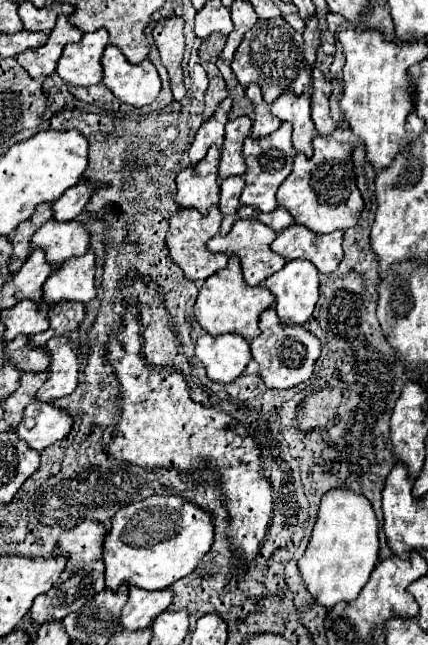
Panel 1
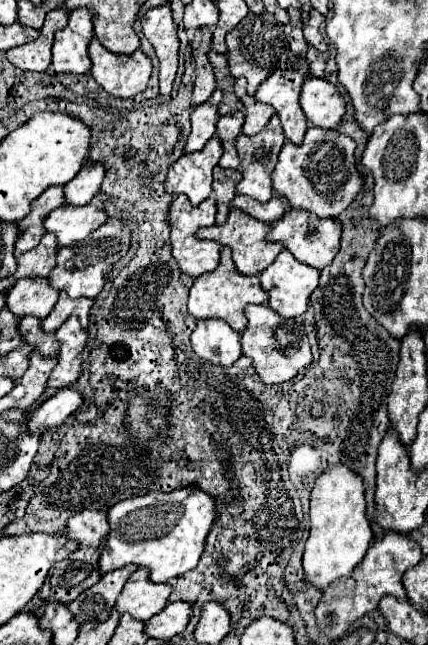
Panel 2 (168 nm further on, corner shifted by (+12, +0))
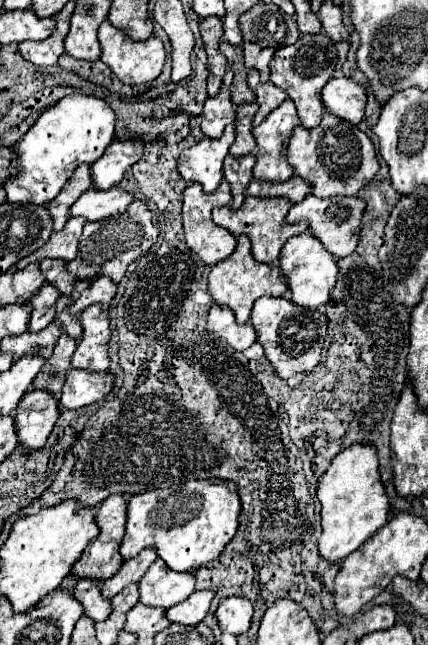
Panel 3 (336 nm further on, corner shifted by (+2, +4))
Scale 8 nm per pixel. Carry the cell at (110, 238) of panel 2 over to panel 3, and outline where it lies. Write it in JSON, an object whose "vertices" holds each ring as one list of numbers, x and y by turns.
{"vertices":[[134,201,124,215,114,219,100,219,98,223,86,223,78,243,78,255,68,263,68,271,76,279,94,279,110,275,114,283,120,283,128,265,146,253,158,239,158,219,144,201]]}

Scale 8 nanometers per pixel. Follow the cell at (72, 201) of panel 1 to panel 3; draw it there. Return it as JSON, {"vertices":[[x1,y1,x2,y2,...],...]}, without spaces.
{"vertices":[[140,139,130,141,114,141,104,155,92,165,92,177,96,189,110,189,118,185,128,167,132,167,144,151,144,143]]}

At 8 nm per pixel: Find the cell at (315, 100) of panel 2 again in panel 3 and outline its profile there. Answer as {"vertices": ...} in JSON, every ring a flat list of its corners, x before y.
{"vertices":[[338,77,330,79,328,85,322,89,322,99,326,103,326,109,352,125,358,125,364,117,364,105,366,105,366,89,364,85]]}

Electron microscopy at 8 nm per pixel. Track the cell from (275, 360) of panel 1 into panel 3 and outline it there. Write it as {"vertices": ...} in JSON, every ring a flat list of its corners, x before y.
{"vertices":[[262,297,252,307,250,323,258,331,258,343,262,343,266,359,282,379,288,379,302,371,312,371,320,363,324,337,328,333,328,321,326,315,318,309,298,307,284,297]]}

